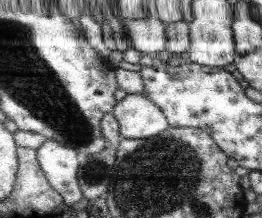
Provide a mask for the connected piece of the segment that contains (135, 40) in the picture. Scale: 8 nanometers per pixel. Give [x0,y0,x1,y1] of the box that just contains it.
[120,16,166,56]

